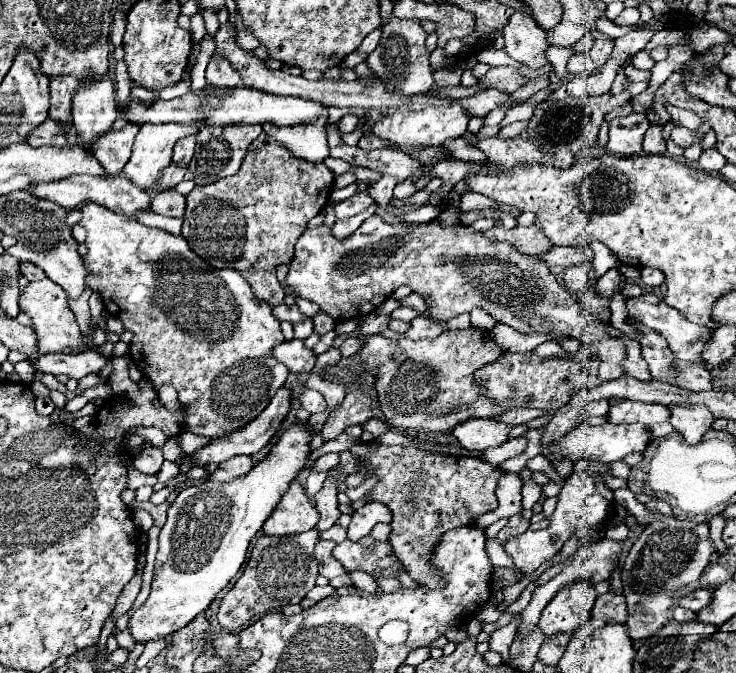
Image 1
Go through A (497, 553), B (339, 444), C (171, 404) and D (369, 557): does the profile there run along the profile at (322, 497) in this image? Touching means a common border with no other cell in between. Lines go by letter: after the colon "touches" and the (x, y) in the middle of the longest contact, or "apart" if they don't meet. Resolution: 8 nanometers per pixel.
A: apart
B: apart
C: apart
D: apart

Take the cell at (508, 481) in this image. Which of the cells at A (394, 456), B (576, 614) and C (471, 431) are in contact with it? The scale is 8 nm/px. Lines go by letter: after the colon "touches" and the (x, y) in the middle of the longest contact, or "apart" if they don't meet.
A: touches (496, 499)
B: apart
C: apart

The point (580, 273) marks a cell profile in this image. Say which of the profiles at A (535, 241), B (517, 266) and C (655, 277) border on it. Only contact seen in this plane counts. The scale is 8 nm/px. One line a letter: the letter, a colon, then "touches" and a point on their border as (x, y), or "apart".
A: apart
B: touches (566, 288)
C: apart

